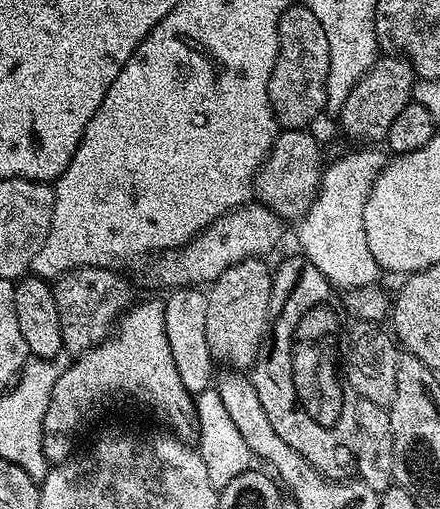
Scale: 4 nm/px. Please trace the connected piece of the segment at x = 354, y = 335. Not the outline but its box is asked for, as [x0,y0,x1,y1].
[341,320,401,407]

